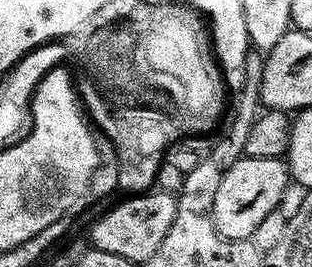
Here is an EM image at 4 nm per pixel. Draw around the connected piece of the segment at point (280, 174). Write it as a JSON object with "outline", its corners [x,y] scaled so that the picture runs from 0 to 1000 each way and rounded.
{"outline":[[[776,584],[731,640],[718,640],[718,674],[692,712],[692,760],[679,760],[679,813],[692,865],[747,903],[798,903],[814,869],[878,798],[878,779],[904,753],[917,723],[917,689],[936,667],[907,592],[821,596]]]}

